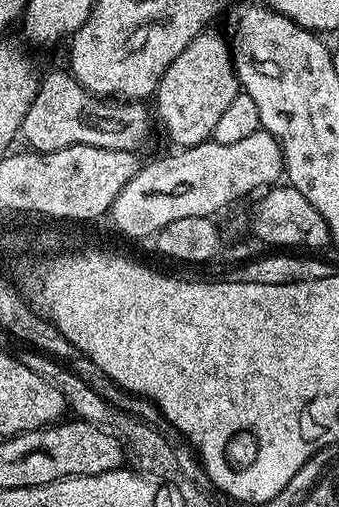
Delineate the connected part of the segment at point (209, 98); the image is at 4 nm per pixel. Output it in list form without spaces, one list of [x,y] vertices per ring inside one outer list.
[[[212,32],[199,33],[186,51],[166,67],[162,79],[156,84],[154,117],[176,147],[201,145],[209,140],[219,117],[242,91],[240,80],[236,78],[234,49],[229,38]]]

